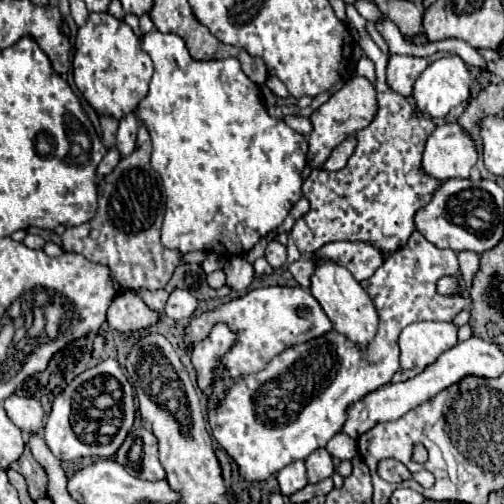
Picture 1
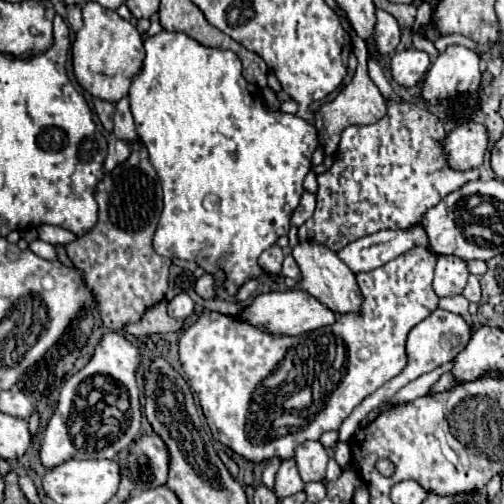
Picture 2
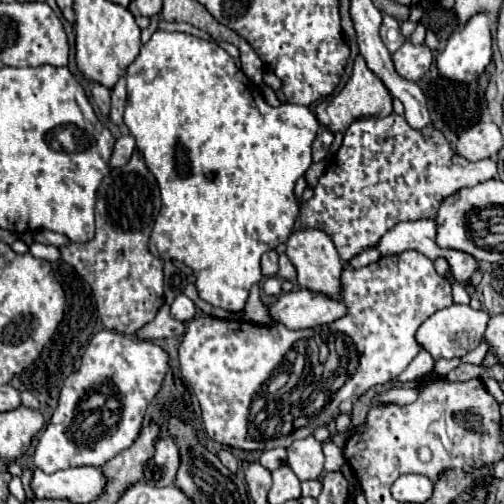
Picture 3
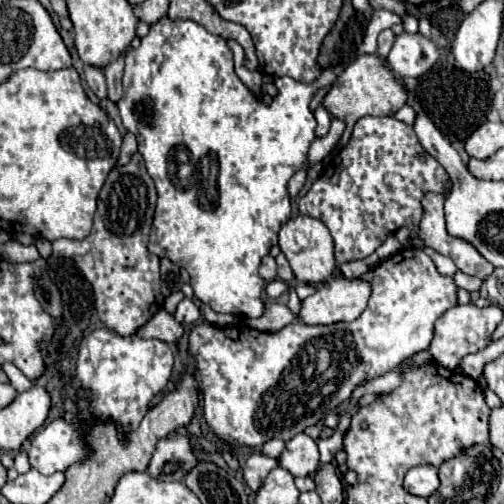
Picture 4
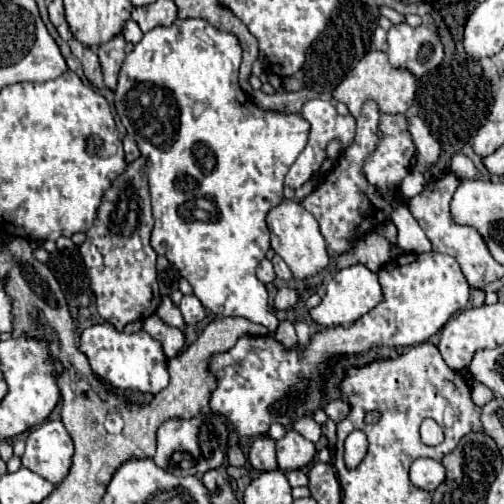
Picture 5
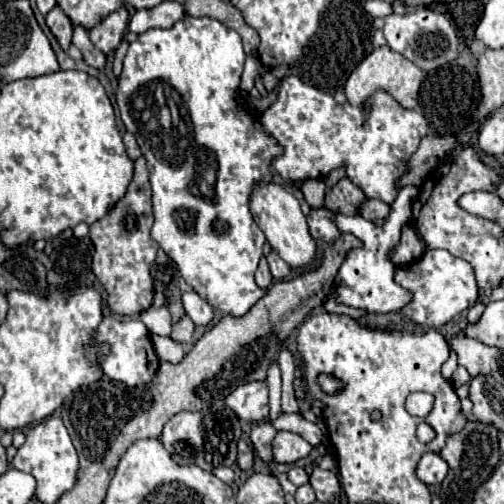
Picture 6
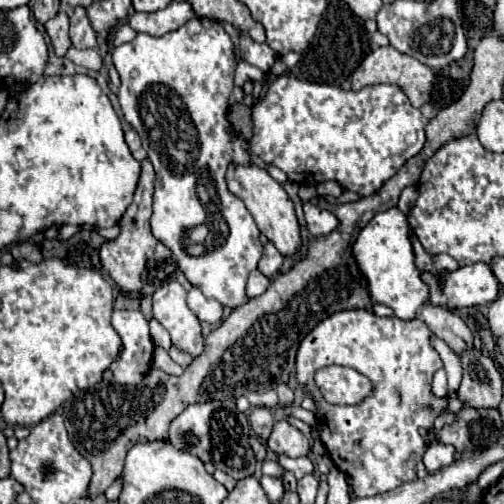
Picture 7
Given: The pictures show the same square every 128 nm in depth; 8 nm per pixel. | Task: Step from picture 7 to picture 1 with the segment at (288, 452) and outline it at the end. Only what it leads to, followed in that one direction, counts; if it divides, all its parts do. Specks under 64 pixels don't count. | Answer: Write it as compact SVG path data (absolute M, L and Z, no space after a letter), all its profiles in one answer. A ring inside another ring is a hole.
M320 448L312 456L308 456L306 468L308 468L308 482L310 484L316 484L316 482L332 476L334 462L332 462L332 456L328 454L328 450Z

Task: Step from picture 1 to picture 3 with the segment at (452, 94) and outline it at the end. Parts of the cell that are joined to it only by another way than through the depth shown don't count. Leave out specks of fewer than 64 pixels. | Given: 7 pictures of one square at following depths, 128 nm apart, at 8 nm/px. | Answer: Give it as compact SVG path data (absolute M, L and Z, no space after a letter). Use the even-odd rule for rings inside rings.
M476 14L474 18L470 18L470 22L466 26L462 26L456 34L452 34L448 38L446 48L438 54L438 58L436 58L438 76L446 78L446 80L470 84L470 82L478 80L478 76L488 66L490 58L492 58L492 34L490 34L490 26L488 26L488 16Z

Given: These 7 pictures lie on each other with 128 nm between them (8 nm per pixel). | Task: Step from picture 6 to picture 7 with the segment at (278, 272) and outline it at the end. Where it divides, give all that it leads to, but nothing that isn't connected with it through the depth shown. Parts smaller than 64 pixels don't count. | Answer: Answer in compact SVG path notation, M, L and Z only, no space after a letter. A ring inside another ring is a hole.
M268 242L268 244L264 246L264 254L262 254L262 260L260 260L260 264L258 264L258 270L260 270L264 276L272 278L272 276L278 274L282 262L284 262L284 256L276 250L276 246L274 246L272 242Z

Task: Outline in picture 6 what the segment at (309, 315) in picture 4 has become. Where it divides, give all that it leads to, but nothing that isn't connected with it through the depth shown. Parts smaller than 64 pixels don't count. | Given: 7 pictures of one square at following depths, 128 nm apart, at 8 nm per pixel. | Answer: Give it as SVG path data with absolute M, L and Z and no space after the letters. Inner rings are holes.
M416 186L400 188L398 196L392 204L392 210L390 210L390 214L388 214L388 218L382 226L376 226L374 222L370 222L362 216L336 214L338 228L358 236L364 242L362 248L348 252L342 268L336 274L336 280L334 280L334 286L332 286L332 298L338 304L360 308L360 310L366 310L368 314L378 314L378 312L396 312L396 310L400 310L402 306L406 306L410 302L412 296L394 282L394 268L396 266L388 260L386 254L390 252L390 248L394 248L398 244L402 226L412 218L410 208L412 208L412 202L414 202L416 194L418 194Z

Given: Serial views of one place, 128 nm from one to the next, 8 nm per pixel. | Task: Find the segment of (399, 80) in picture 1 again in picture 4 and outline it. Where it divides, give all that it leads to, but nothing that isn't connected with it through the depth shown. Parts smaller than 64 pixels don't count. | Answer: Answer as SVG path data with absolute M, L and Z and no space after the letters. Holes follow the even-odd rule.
M400 34L388 54L388 66L398 78L420 78L438 60L438 48L422 34Z

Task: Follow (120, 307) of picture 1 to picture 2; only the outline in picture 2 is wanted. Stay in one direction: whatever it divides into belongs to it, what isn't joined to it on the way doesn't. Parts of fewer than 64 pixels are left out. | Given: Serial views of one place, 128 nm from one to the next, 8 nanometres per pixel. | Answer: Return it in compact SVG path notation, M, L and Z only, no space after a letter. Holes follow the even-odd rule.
M162 300L160 304L154 304L152 308L146 308L144 316L140 322L126 324L124 330L134 336L150 336L156 332L176 332L182 324L178 324L174 318L166 314L166 302Z

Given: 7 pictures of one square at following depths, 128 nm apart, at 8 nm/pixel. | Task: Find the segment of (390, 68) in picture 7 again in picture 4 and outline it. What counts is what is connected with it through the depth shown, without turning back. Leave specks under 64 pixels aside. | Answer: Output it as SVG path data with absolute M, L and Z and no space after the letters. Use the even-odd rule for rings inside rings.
M374 56L374 62L366 64L366 66L360 64L360 60L352 62L350 68L338 76L332 90L326 94L326 98L322 102L322 106L334 118L340 118L346 122L346 130L344 130L338 146L334 148L334 152L338 152L340 148L344 148L344 144L348 144L352 128L362 116L394 116L396 110L400 110L406 104L406 100L408 100L408 94L406 94L404 86L394 78L392 70L380 56Z

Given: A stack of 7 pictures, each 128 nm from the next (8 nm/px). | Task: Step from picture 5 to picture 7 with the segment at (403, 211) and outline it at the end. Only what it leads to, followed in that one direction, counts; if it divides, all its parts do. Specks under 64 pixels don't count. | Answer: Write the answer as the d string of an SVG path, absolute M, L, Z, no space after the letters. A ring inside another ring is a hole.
M278 76L266 98L252 106L254 136L250 148L266 164L280 168L296 184L320 184L326 180L338 180L344 190L352 190L358 196L372 196L380 192L386 180L390 180L406 160L416 156L424 146L426 118L414 108L406 94L394 84L378 84L362 88L360 92L342 90L340 86L316 84L298 80L296 76Z

